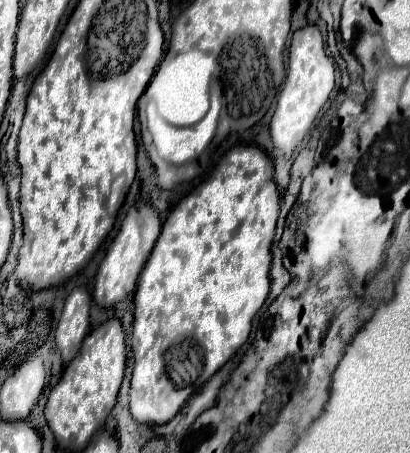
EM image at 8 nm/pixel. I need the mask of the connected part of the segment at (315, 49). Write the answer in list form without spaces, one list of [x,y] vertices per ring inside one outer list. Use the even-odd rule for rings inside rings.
[[[307,25],[297,29],[289,47],[289,67],[287,79],[279,93],[277,109],[271,119],[271,139],[277,149],[283,151],[285,159],[293,155],[293,151],[303,143],[305,135],[311,131],[321,107],[327,103],[335,85],[335,63],[329,61],[323,45],[323,35],[317,25]]]

